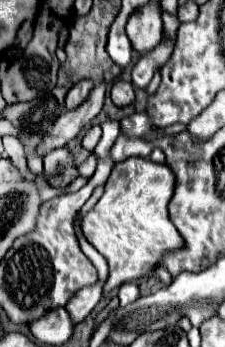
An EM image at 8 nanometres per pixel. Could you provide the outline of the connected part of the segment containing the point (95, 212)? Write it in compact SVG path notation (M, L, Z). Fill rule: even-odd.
M129 157L127 161L113 167L103 197L83 217L81 223L87 241L109 263L109 279L104 284L103 294L127 281L145 277L157 267L165 251L183 247L183 237L175 229L167 213L167 205L173 197L173 187L175 175L171 173L171 169L145 157Z

